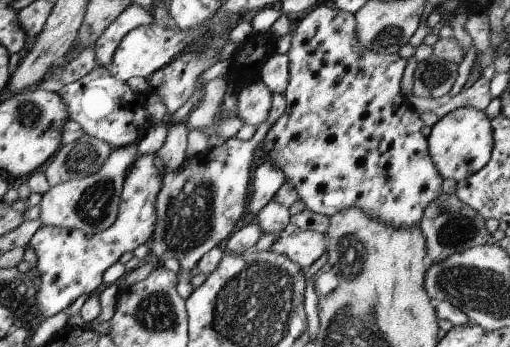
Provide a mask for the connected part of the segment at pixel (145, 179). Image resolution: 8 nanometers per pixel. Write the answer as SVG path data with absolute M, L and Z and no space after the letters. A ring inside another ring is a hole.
M155 152L140 155L127 169L119 195L117 216L108 229L89 236L77 229L41 225L34 232L27 245L36 255L34 273L38 278L35 299L39 315L48 318L66 309L80 295L97 293L101 288L102 274L118 261L122 253L148 244L156 225L154 203L163 184L163 176L160 167L156 167L154 155Z

